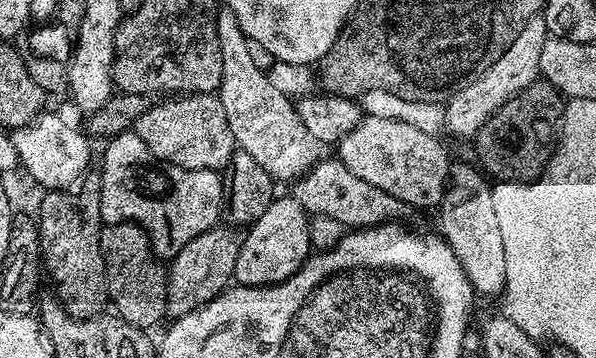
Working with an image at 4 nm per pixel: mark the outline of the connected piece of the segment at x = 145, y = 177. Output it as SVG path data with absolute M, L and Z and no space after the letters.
M135 131L118 133L108 138L105 158L101 161L101 220L105 225L118 225L132 221L149 234L150 240L162 254L172 254L183 248L191 239L203 235L203 231L214 228L223 217L223 206L227 201L227 185L222 174L215 169L184 169L167 165L151 155L147 143L139 139Z

